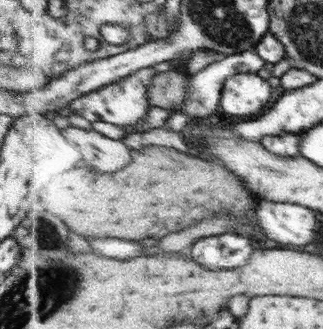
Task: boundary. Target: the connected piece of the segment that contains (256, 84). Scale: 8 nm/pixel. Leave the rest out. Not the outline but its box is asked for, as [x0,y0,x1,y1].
[221,73,273,115]

